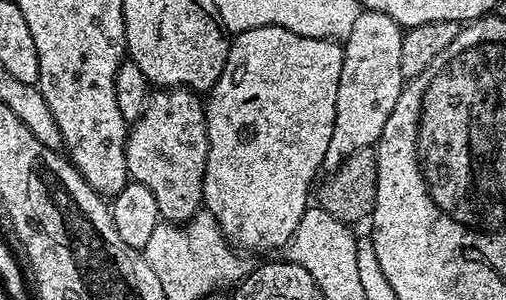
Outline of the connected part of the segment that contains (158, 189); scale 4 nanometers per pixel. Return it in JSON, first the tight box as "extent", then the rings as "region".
{"extent":[126,88,208,224],"region":[[[158,88],[149,95],[144,112],[126,135],[126,173],[144,184],[160,208],[164,222],[185,224],[203,209],[204,168],[208,160],[206,107],[195,91]]]}

